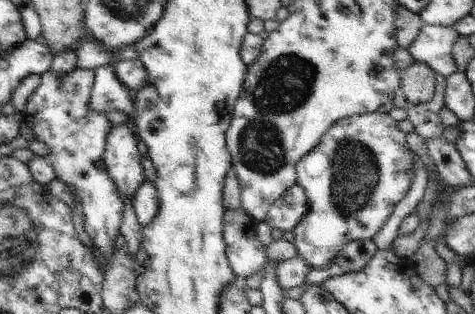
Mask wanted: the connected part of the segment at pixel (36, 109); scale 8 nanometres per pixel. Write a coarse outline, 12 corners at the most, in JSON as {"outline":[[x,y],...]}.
{"outline":[[51,69],[23,120],[83,202],[106,271],[124,203],[105,164],[112,124],[92,111],[95,69]]}

